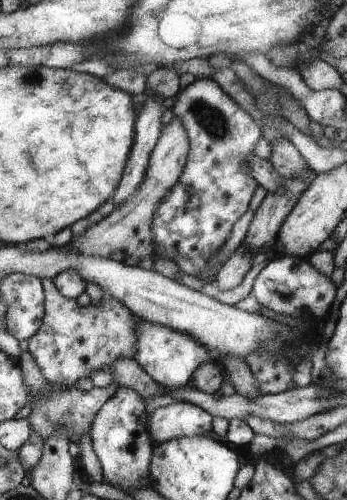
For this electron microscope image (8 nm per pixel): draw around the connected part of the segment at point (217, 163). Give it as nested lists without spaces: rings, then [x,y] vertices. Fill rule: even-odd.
[[[201,77],[186,82],[182,91],[169,104],[169,112],[177,110],[182,113],[182,120],[190,138],[190,153],[187,166],[181,180],[176,184],[170,195],[158,208],[153,221],[154,241],[156,250],[154,258],[175,258],[177,254],[190,262],[207,263],[212,254],[231,236],[235,222],[249,210],[249,202],[260,184],[248,174],[248,160],[253,150],[263,138],[261,126],[215,82],[213,79]]]

